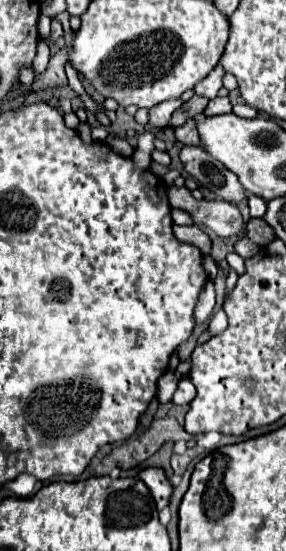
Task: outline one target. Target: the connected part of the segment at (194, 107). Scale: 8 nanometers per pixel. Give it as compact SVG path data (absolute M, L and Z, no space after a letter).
M193 96L189 102L183 102L183 106L173 112L173 116L171 116L171 126L177 128L177 126L181 126L185 120L199 116L199 114L207 108L207 102L209 102L209 100L207 100L207 98L201 98L201 96Z

